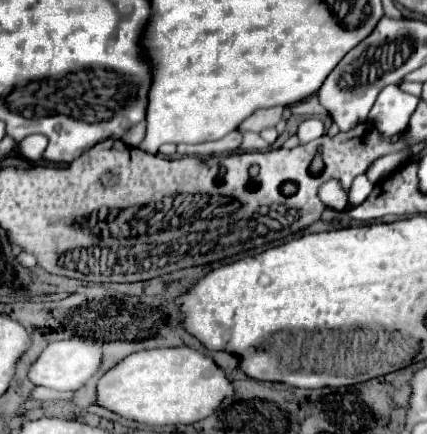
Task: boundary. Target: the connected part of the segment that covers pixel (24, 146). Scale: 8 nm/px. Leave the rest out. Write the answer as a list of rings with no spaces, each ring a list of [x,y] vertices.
[[[30,135],[20,143],[21,158],[29,163],[41,161],[41,155],[47,147],[47,139],[45,135]]]

